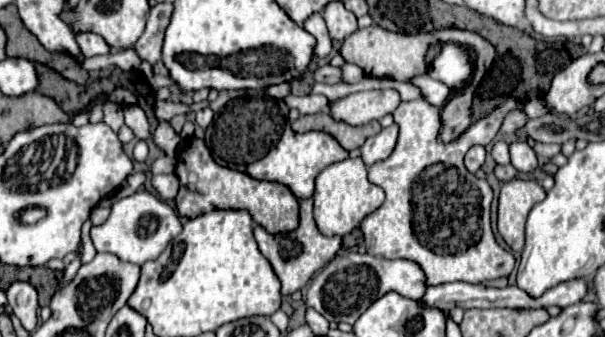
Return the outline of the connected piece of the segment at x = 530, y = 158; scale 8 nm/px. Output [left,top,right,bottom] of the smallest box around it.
[510,141,538,173]

